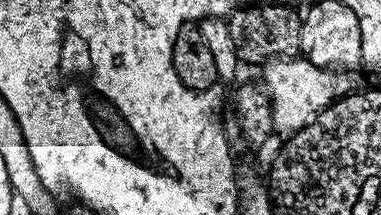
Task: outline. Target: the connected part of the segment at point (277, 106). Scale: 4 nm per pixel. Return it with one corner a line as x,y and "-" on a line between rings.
304,57
276,59
268,64
267,69
269,71
265,89
271,96
274,130
281,135
294,135
305,126
311,125
320,113
334,103
337,96
344,96
356,88
355,79
349,74
352,72
317,68
312,61

